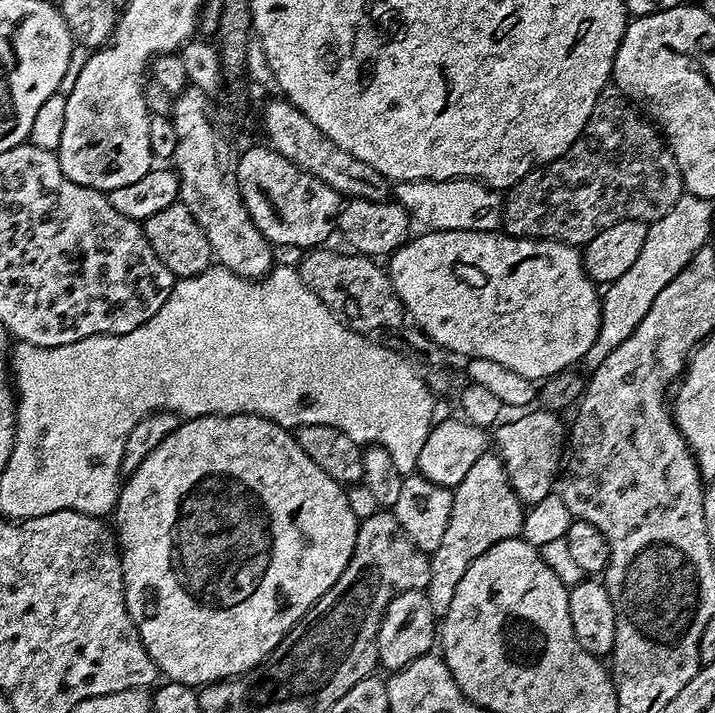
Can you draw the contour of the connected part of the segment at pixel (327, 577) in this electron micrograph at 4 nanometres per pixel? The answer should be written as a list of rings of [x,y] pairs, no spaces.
[[[194,416],[185,419],[170,433],[133,472],[123,481],[118,492],[114,517],[120,523],[118,547],[124,567],[124,597],[130,618],[136,624],[138,634],[161,673],[168,680],[183,684],[203,686],[220,680],[231,680],[258,666],[282,642],[282,638],[304,617],[306,610],[338,582],[338,574],[347,566],[356,545],[358,515],[352,509],[343,487],[330,474],[318,470],[314,462],[298,446],[295,435],[289,429],[278,426],[261,416]]]

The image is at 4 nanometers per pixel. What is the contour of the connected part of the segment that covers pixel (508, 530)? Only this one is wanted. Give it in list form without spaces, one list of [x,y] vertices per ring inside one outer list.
[[[485,454],[478,458],[462,482],[454,488],[446,534],[442,534],[438,550],[430,553],[432,573],[426,595],[433,612],[447,612],[450,598],[454,598],[454,590],[458,582],[462,582],[462,574],[466,574],[468,567],[482,554],[486,554],[490,546],[520,536],[525,511],[525,505],[516,496],[500,457],[496,454]]]

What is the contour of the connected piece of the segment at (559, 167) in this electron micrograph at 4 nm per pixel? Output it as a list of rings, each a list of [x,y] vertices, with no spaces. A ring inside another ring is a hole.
[[[609,82],[598,94],[598,102],[594,102],[582,134],[570,150],[549,164],[540,165],[503,193],[502,228],[507,235],[522,240],[561,240],[563,244],[583,246],[618,222],[642,220],[647,225],[654,223],[674,210],[674,202],[683,195],[682,174],[668,143],[656,125],[637,111],[633,101],[624,96],[615,83]]]

